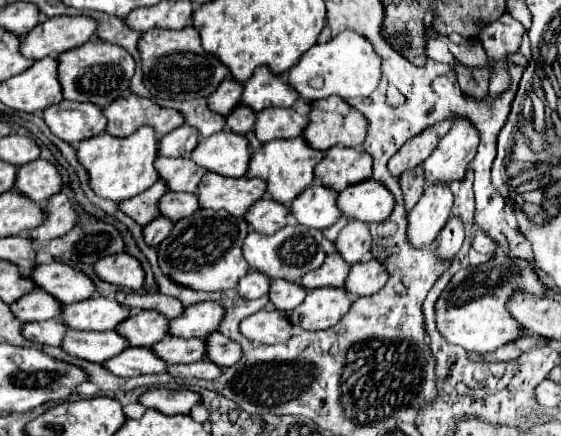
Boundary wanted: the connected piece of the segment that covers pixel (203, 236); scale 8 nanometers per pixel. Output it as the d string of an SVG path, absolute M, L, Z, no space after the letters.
M198 209L186 219L180 219L170 235L156 247L158 265L174 283L196 291L224 291L236 287L238 279L250 269L242 257L242 241L248 235L248 223L232 217L226 211Z

